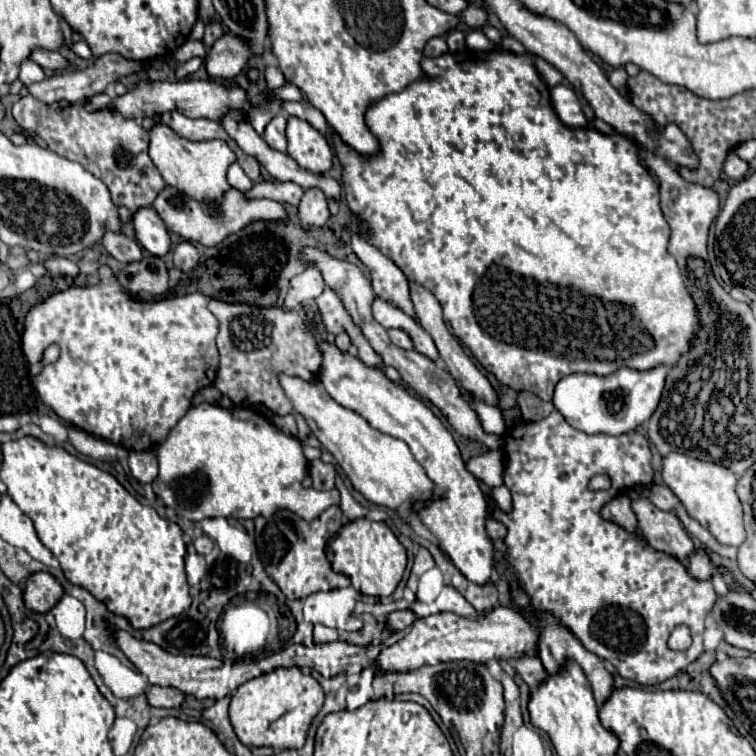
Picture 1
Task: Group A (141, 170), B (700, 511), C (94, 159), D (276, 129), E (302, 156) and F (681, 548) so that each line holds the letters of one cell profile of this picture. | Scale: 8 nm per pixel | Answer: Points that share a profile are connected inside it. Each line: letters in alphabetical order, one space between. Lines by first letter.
A C
B
D
E
F

